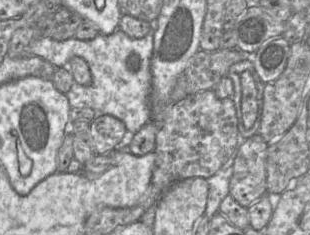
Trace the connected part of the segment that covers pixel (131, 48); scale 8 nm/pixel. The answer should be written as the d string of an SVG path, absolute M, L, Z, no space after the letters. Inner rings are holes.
M120 29L112 34L98 34L92 40L79 40L71 38L57 41L52 38L33 40L29 45L32 55L43 58L56 68L69 64L75 57L83 58L90 69L92 83L83 86L74 83L66 93L70 106L73 108L90 107L95 112L111 115L121 120L130 134L137 133L146 123L152 119L150 95L152 91L151 59L154 47L155 31L151 30L141 39L131 38ZM132 54L140 58L138 70L132 71L127 66L127 59Z

